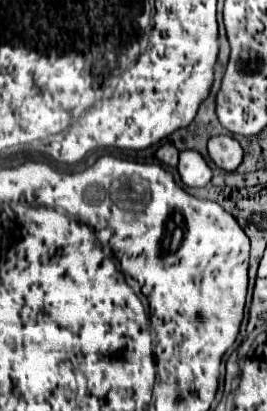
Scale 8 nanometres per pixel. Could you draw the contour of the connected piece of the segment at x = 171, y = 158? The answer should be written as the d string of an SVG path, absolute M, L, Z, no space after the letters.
M169 143L161 145L161 147L157 149L157 153L155 153L155 157L157 157L163 165L169 165L169 167L175 167L175 165L177 165L177 155L179 155L179 151L177 151L173 145L169 145Z

